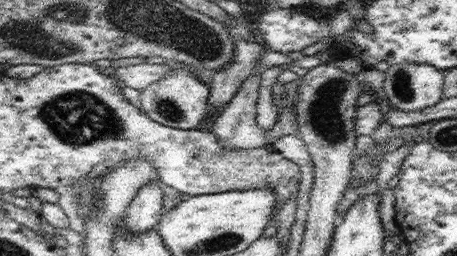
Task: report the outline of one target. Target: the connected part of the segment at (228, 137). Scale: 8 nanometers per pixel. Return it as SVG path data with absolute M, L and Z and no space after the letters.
M263 43L264 52L258 58L254 73L250 74L241 85L239 92L231 99L231 102L226 104L212 123L212 132L217 135L219 144L227 149L253 149L266 147L267 140L265 138L265 130L263 130L256 121L256 105L258 104L258 94L260 91L261 73L269 67L277 67L287 65L291 62L291 56L288 53L280 53L268 48L268 45Z

